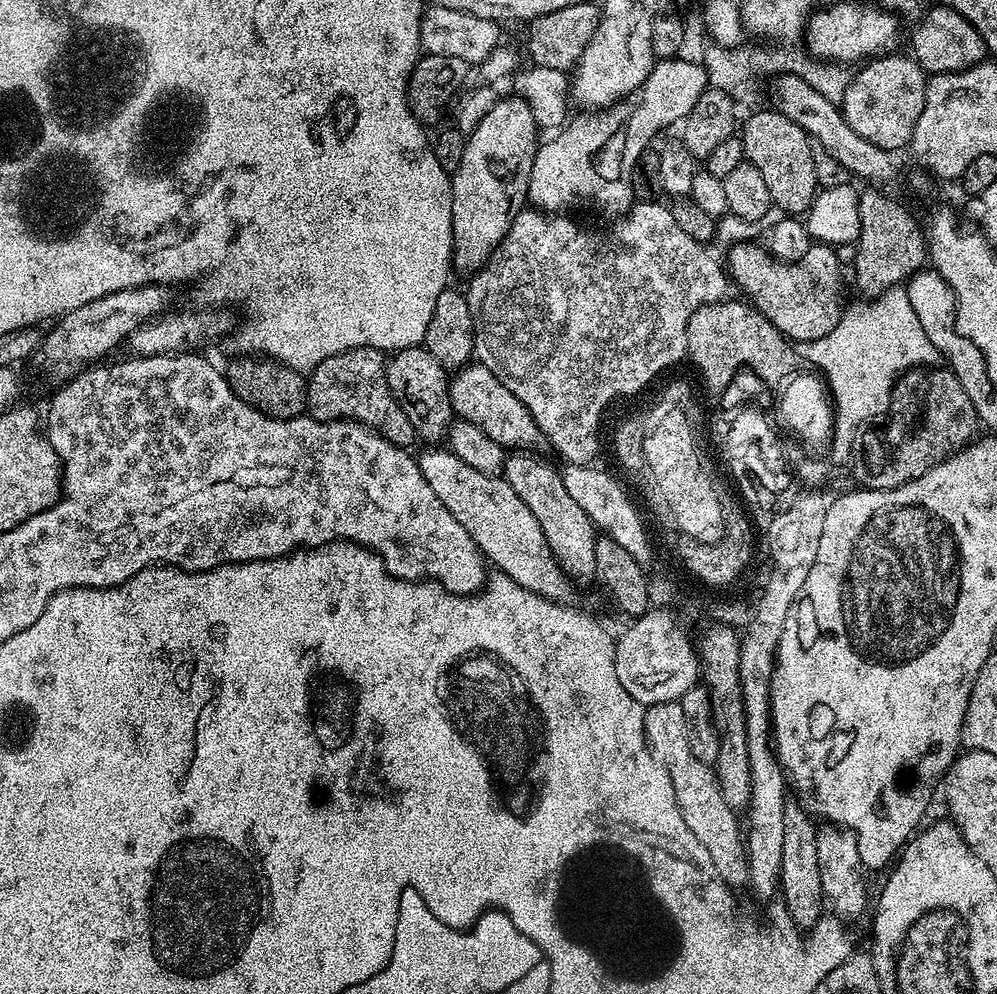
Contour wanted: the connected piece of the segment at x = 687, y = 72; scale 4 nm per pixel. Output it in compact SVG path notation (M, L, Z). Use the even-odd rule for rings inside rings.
M679 56L659 59L643 86L632 94L636 99L636 109L632 108L632 120L628 120L628 144L640 144L640 149L647 151L651 141L660 134L656 124L648 124L648 116L652 116L652 120L660 120L660 127L665 131L672 124L685 121L700 96L709 87L707 69L699 61L692 62L685 58ZM644 124L648 124L648 128L644 128Z

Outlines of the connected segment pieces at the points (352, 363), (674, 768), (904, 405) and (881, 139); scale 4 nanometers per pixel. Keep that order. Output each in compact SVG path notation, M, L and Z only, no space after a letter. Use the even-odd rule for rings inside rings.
M351 348L342 354L326 358L307 377L307 415L314 420L352 420L363 424L382 438L394 442L399 448L417 443L418 437L410 418L394 398L384 369L386 356L378 348Z
M674 700L647 705L644 732L652 751L663 761L664 769L670 774L674 798L682 810L682 818L686 818L686 826L690 826L694 836L706 846L706 850L710 850L716 869L725 883L730 886L745 885L749 879L749 870L742 828L740 832L740 824L736 821L737 809L729 806L726 798L722 798L713 765L692 758L686 714L682 714L682 706Z
M944 366L903 372L892 387L892 400L882 423L864 444L864 468L876 490L897 488L926 474L926 470L972 443L978 429L974 402L962 390L962 382Z
M885 54L872 59L863 65L860 73L849 79L844 99L842 115L844 121L854 130L854 134L862 134L866 142L874 142L874 146L897 150L911 145L914 126L918 126L918 114L922 114L922 106L926 102L926 86L928 76L919 62L911 55L896 56Z

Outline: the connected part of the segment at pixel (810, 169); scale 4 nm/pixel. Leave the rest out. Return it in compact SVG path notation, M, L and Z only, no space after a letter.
M775 110L756 112L744 124L742 132L744 159L758 166L766 187L770 189L770 198L777 209L784 214L804 214L814 202L818 191L814 174L814 154L810 154L813 141L790 118Z

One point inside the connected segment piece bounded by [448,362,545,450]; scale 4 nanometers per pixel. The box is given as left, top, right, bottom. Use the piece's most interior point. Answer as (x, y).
(477, 395)

